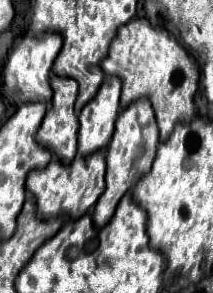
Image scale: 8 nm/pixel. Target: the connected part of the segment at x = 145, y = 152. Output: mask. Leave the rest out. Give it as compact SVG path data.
M140 99L136 103L132 103L128 109L124 109L116 121L116 129L114 129L114 137L108 145L108 151L106 151L106 163L108 163L108 169L106 169L106 191L100 195L100 201L96 203L94 207L94 225L98 229L102 229L110 219L112 219L112 213L116 211L116 205L118 201L122 199L122 195L138 183L138 179L142 175L146 175L152 167L152 161L154 161L154 155L156 155L156 149L158 149L158 125L156 125L156 119L154 119L154 109L150 105L148 99Z

